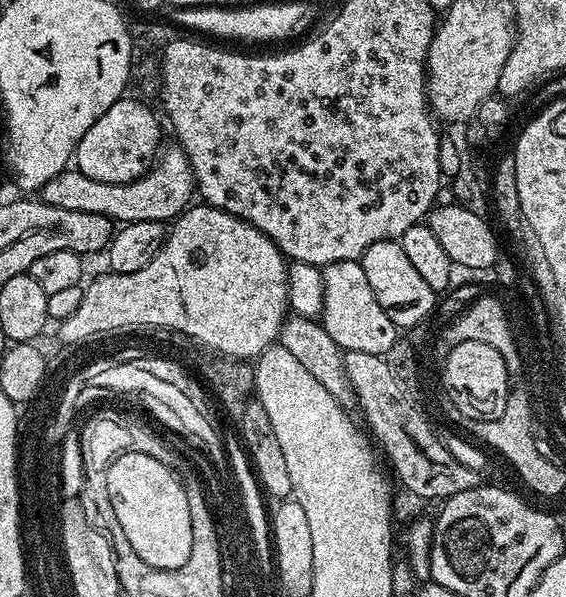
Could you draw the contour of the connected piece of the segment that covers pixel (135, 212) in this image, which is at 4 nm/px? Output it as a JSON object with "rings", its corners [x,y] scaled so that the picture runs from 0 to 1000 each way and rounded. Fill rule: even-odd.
{"rings":[[[297,245],[281,256],[253,298],[226,308],[184,308],[177,302],[163,302],[163,295],[148,295],[148,288],[134,281],[113,283],[74,312],[72,337],[94,345],[118,345],[127,348],[127,355],[170,355],[177,362],[191,362],[203,375],[247,369],[299,374],[337,343],[336,330],[345,330],[346,313],[332,261],[320,245]]]}

